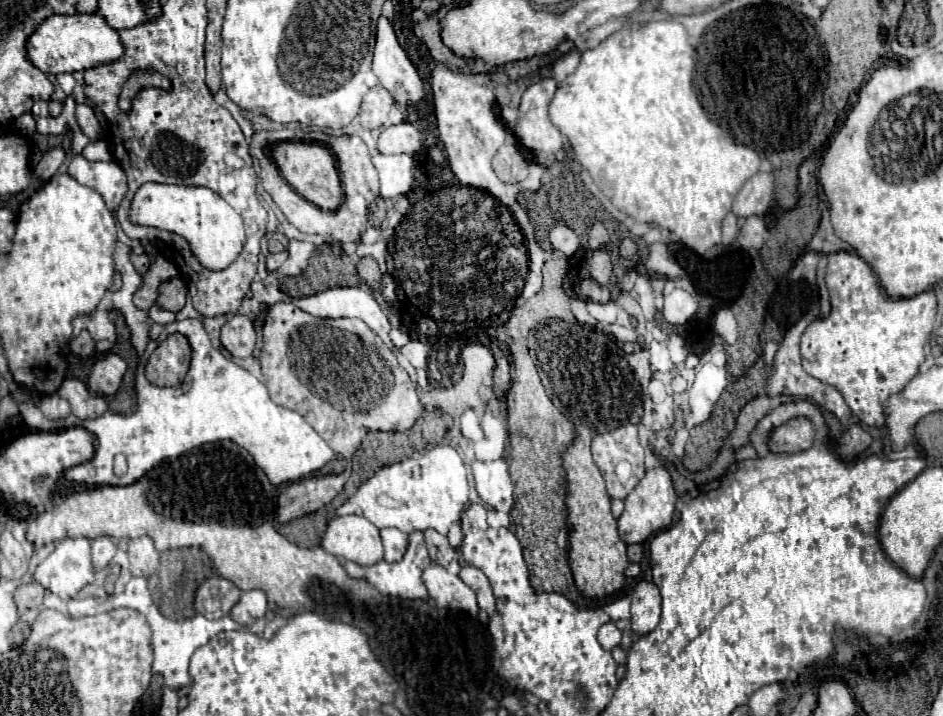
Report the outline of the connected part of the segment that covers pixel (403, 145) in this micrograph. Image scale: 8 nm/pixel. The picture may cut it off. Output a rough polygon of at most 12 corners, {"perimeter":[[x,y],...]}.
{"perimeter":[[413,124],[385,128],[379,134],[381,154],[411,154],[421,148]]}

